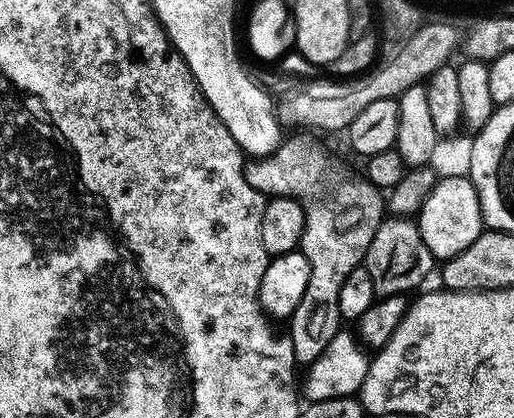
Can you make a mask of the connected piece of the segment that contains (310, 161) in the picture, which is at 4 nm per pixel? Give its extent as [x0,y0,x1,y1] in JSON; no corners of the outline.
[243,134,385,365]

